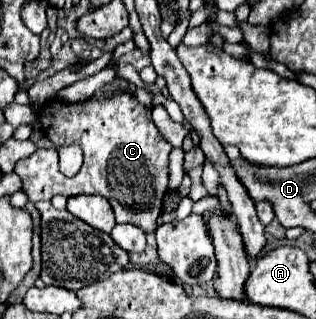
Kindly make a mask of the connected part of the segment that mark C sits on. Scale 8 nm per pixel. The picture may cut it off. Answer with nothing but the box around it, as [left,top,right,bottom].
[16,93,172,231]

